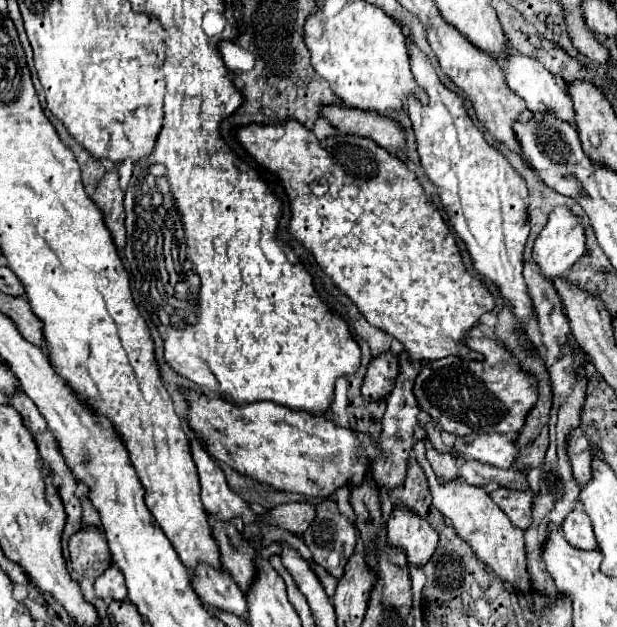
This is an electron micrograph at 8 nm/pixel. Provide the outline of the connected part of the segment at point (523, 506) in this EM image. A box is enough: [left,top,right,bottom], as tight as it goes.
[490,489,532,529]

